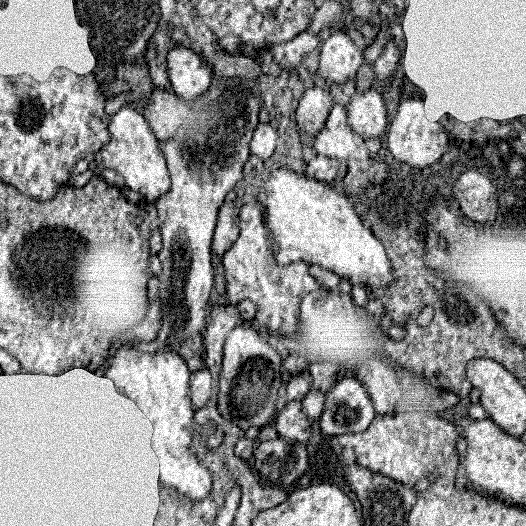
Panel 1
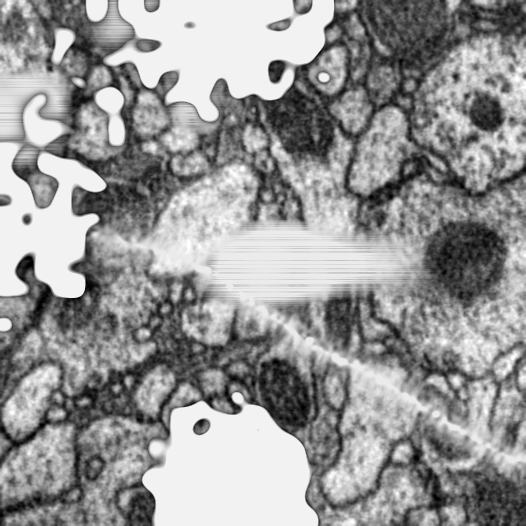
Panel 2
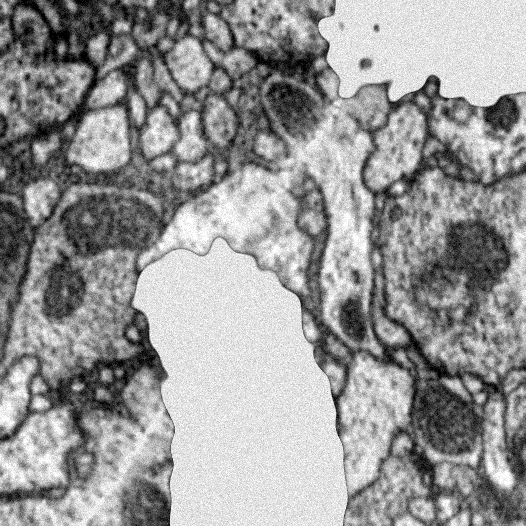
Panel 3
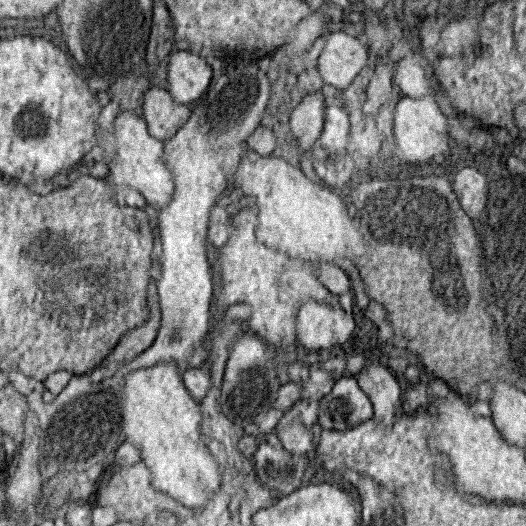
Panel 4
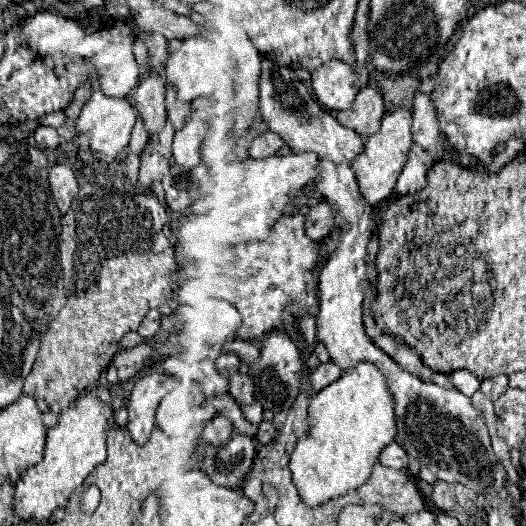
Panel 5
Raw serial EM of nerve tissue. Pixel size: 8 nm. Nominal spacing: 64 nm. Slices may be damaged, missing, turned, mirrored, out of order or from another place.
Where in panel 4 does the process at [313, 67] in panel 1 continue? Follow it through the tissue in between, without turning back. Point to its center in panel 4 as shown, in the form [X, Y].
[309, 82]

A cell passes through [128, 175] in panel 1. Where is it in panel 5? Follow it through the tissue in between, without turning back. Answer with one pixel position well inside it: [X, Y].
[378, 168]

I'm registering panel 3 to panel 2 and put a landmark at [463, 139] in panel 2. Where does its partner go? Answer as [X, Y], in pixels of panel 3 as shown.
[477, 135]

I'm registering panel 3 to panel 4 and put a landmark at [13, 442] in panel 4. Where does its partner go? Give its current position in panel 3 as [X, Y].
[513, 437]

